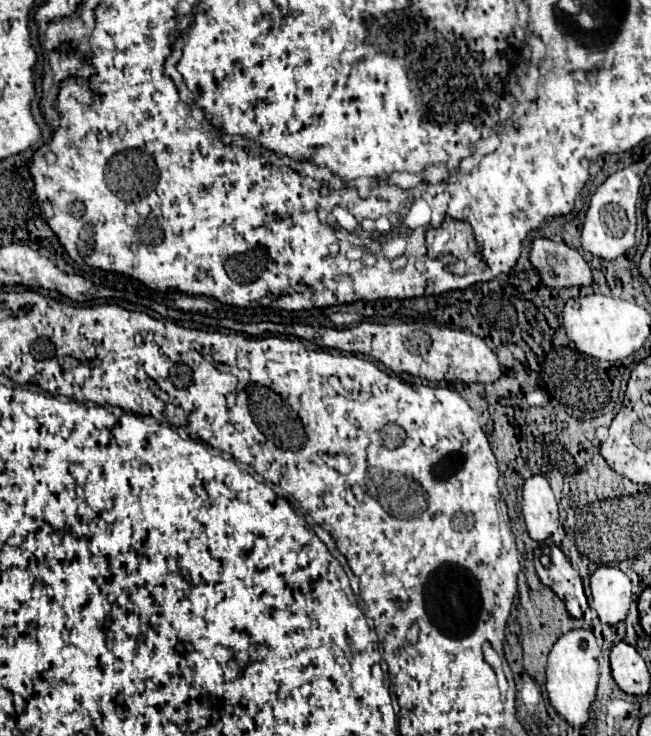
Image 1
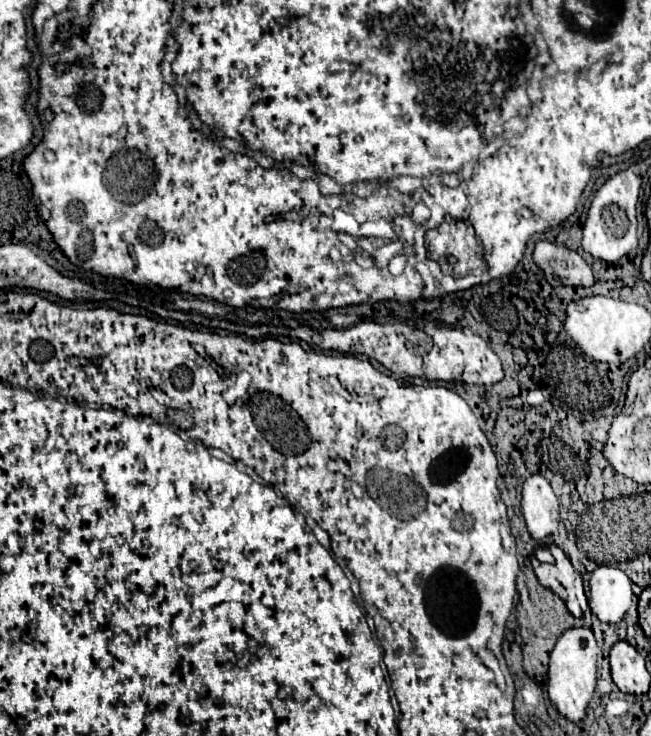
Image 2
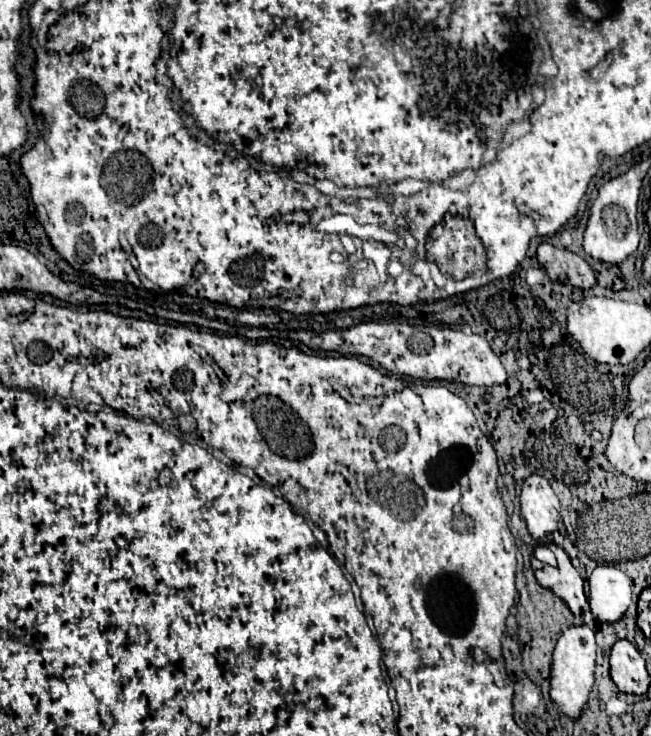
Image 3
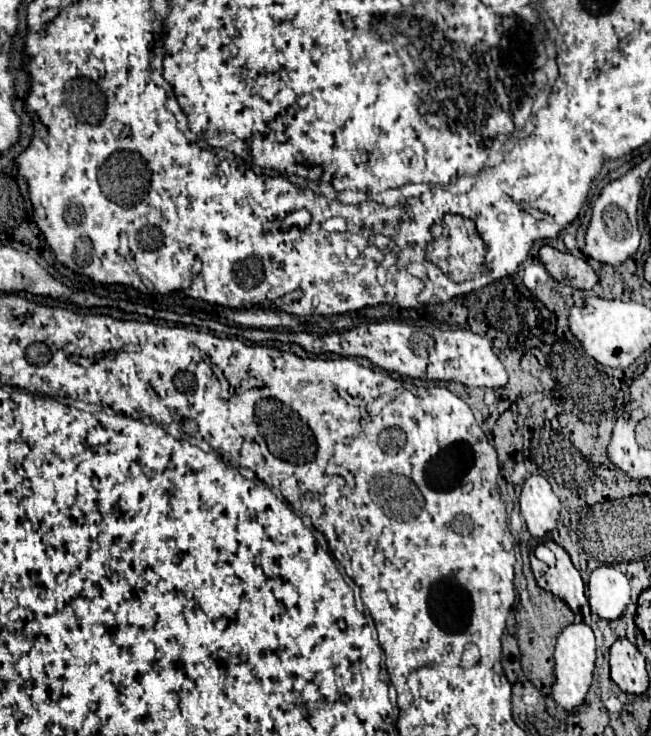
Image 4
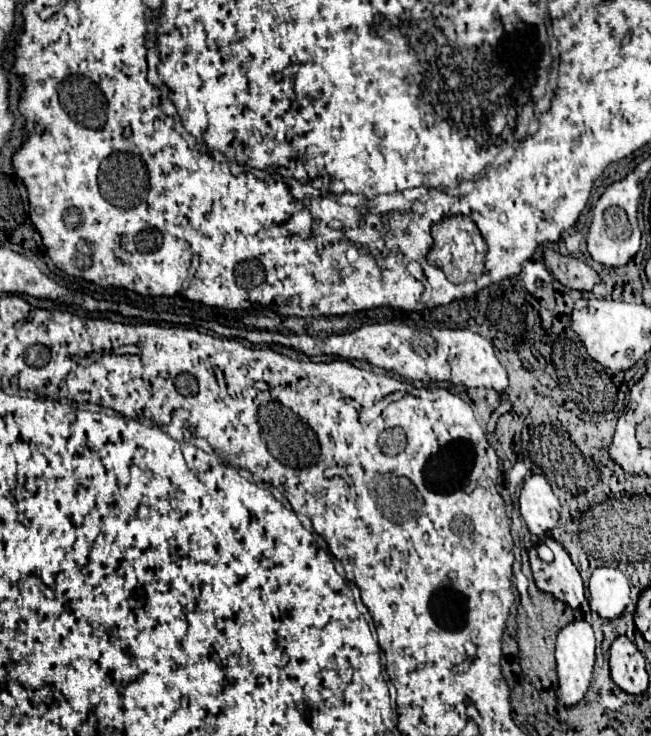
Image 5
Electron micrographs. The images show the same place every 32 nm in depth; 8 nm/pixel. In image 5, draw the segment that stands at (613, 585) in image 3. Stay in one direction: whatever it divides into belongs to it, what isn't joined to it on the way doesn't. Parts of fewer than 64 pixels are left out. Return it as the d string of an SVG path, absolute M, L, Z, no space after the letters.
M596 568L588 582L590 608L600 618L618 618L630 602L630 582L616 568Z

